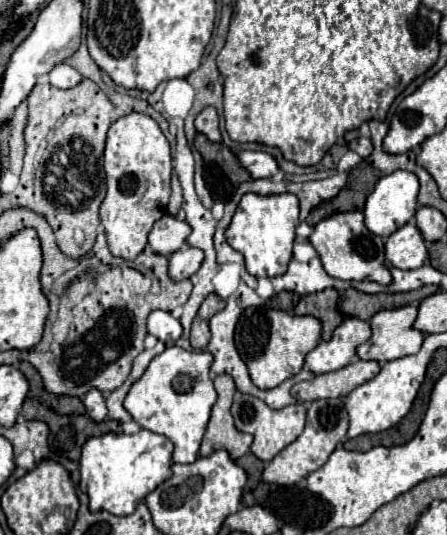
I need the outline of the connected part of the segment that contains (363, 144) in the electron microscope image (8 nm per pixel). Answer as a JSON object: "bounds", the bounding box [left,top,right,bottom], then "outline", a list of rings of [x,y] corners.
{"bounds":[348,137,372,157],"outline":[[[360,137],[360,139],[354,139],[350,145],[348,145],[354,153],[358,153],[360,157],[368,157],[372,153],[372,141],[368,137]]]}

